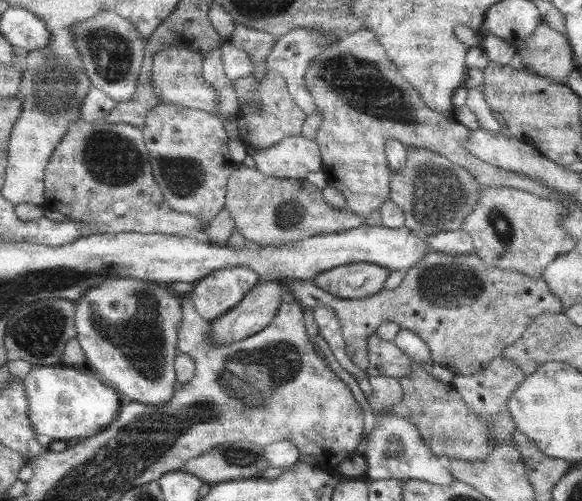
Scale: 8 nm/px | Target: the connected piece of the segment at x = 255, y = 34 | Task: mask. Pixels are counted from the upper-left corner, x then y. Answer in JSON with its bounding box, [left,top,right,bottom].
[228,22,277,79]

